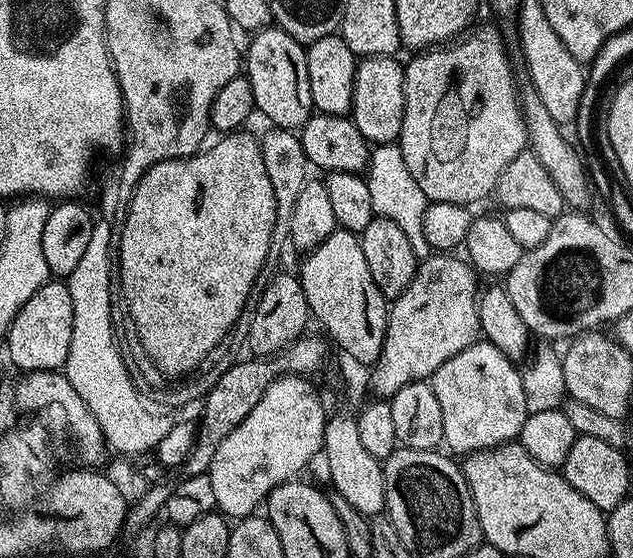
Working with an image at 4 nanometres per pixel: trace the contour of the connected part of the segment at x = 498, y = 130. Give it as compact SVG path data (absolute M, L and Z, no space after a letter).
M477 27L457 41L415 54L418 56L404 67L404 121L400 146L408 173L412 173L416 185L424 189L431 203L452 201L474 205L477 199L497 188L500 173L504 173L508 161L528 147L520 91L517 86L514 88L514 71L506 56L506 43L496 28Z

